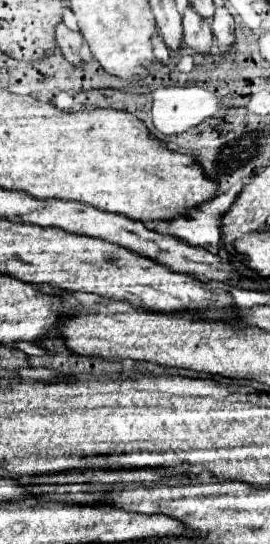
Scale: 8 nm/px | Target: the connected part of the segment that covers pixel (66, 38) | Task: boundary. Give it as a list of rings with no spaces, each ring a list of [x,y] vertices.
[[[60,22],[60,24],[56,24],[56,42],[62,48],[64,56],[68,58],[68,62],[72,62],[72,64],[80,62],[80,56],[78,56],[78,50],[80,50],[80,44],[82,44],[80,32],[74,32],[66,24]]]

